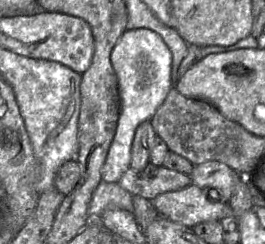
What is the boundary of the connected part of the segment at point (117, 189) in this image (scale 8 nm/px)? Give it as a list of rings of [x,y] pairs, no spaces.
[[[119,183],[97,185],[89,205],[90,220],[97,220],[106,211],[122,209],[134,215],[133,195]]]

